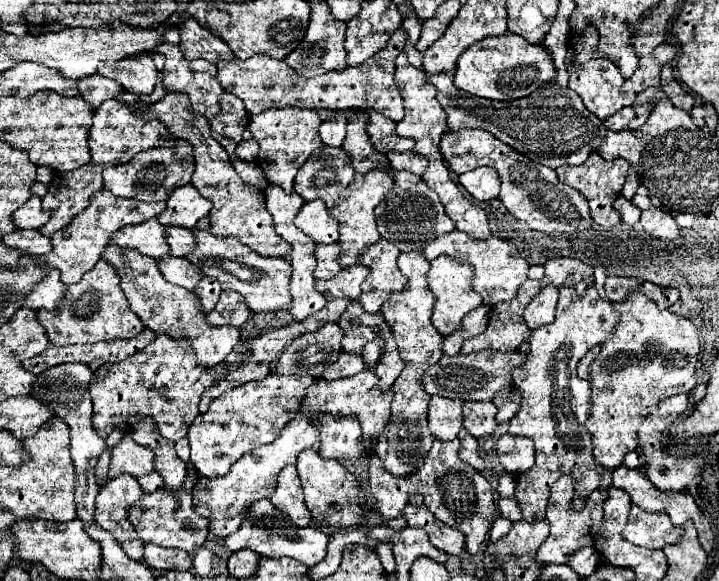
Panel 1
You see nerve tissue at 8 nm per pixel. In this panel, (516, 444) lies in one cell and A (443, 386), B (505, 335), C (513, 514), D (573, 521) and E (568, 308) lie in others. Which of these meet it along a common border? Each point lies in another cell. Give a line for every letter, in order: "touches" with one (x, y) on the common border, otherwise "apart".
A: apart
B: apart
C: apart
D: apart
E: touches (533, 446)

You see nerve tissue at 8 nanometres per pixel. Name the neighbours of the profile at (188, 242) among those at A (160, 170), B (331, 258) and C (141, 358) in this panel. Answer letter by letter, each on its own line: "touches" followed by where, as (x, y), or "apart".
A: apart
B: apart
C: apart

